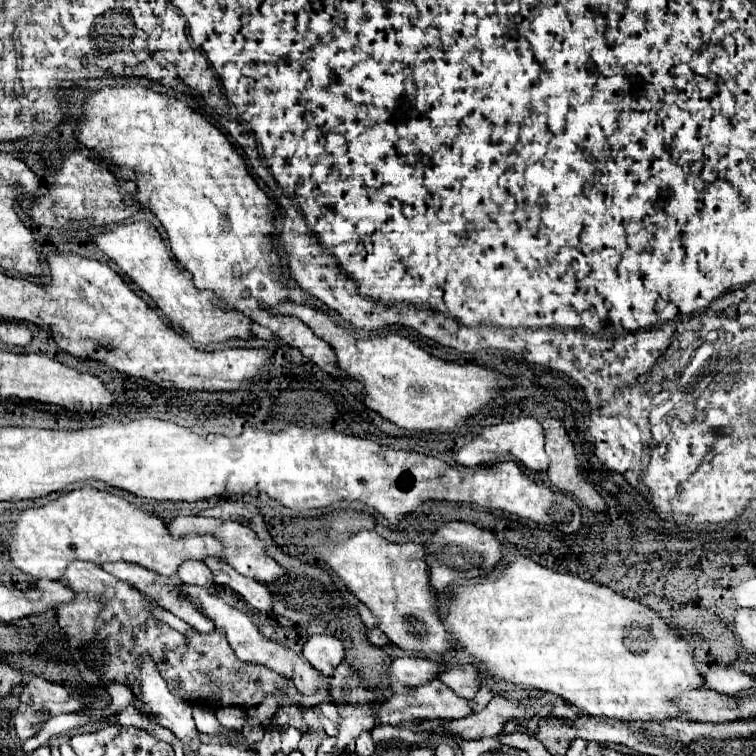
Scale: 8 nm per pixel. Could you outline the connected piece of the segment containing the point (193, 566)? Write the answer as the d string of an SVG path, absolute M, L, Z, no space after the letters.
M188 560L186 564L182 564L178 568L178 578L184 584L194 584L194 586L202 586L202 588L214 586L214 578L212 578L210 568L202 562L196 562L196 560Z

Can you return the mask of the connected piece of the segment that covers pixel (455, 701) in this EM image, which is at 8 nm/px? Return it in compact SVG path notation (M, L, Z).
M432 680L430 684L424 684L422 688L418 688L414 692L408 692L408 694L394 694L390 700L386 698L384 702L380 702L376 706L376 720L380 720L382 724L392 724L392 726L400 726L404 720L416 720L416 718L424 718L424 720L436 720L436 718L456 720L456 718L464 718L468 714L470 714L468 700L456 696L440 680Z

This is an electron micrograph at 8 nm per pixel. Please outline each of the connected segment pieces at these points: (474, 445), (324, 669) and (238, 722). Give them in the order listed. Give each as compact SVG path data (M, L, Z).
M520 418L516 422L502 422L496 426L488 426L488 428L482 428L482 432L476 438L472 438L456 452L456 462L462 466L490 466L502 460L515 460L534 472L546 470L550 460L544 452L542 424L534 418Z
M318 634L308 638L302 654L318 672L322 672L322 676L332 676L336 666L342 662L344 646L336 636Z
M218 708L216 718L224 728L230 728L230 730L242 730L246 722L246 714L240 708Z

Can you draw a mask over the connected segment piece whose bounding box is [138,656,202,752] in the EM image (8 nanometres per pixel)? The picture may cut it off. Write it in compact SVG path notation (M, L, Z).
M142 656L140 664L142 664L142 674L140 674L142 692L140 692L138 700L142 700L144 706L152 710L152 714L156 716L160 726L174 732L186 748L196 752L198 744L202 744L202 742L198 738L198 730L194 726L192 706L186 700L182 700L180 696L174 696L166 688L166 682L158 674L158 670L154 668L154 662L150 658Z

